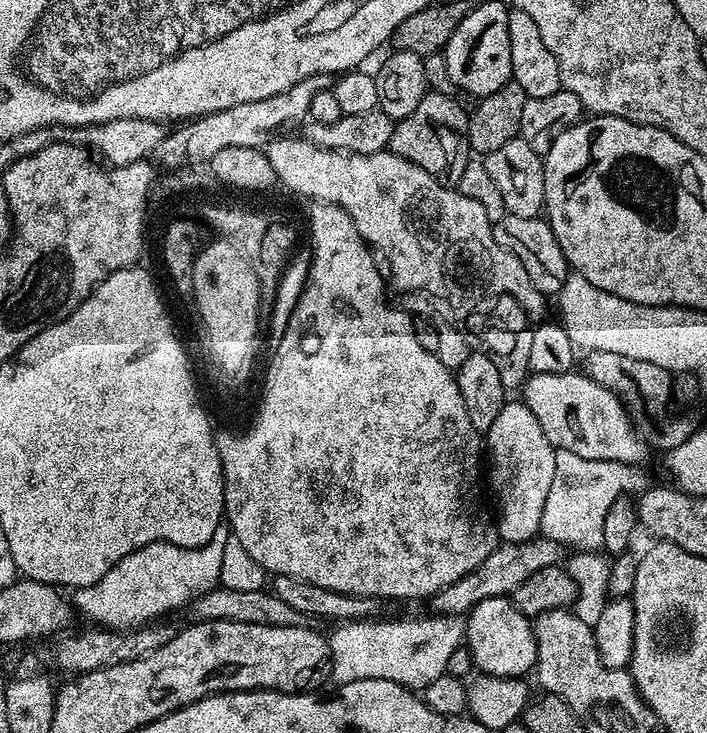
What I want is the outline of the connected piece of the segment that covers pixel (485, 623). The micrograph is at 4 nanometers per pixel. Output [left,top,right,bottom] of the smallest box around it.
[466,595,536,677]

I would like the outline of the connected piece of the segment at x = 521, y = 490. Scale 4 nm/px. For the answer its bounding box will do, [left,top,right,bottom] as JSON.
[486,402,557,544]

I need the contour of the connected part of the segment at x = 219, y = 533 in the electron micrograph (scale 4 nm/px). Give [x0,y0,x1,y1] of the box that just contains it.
[79,527,230,630]

